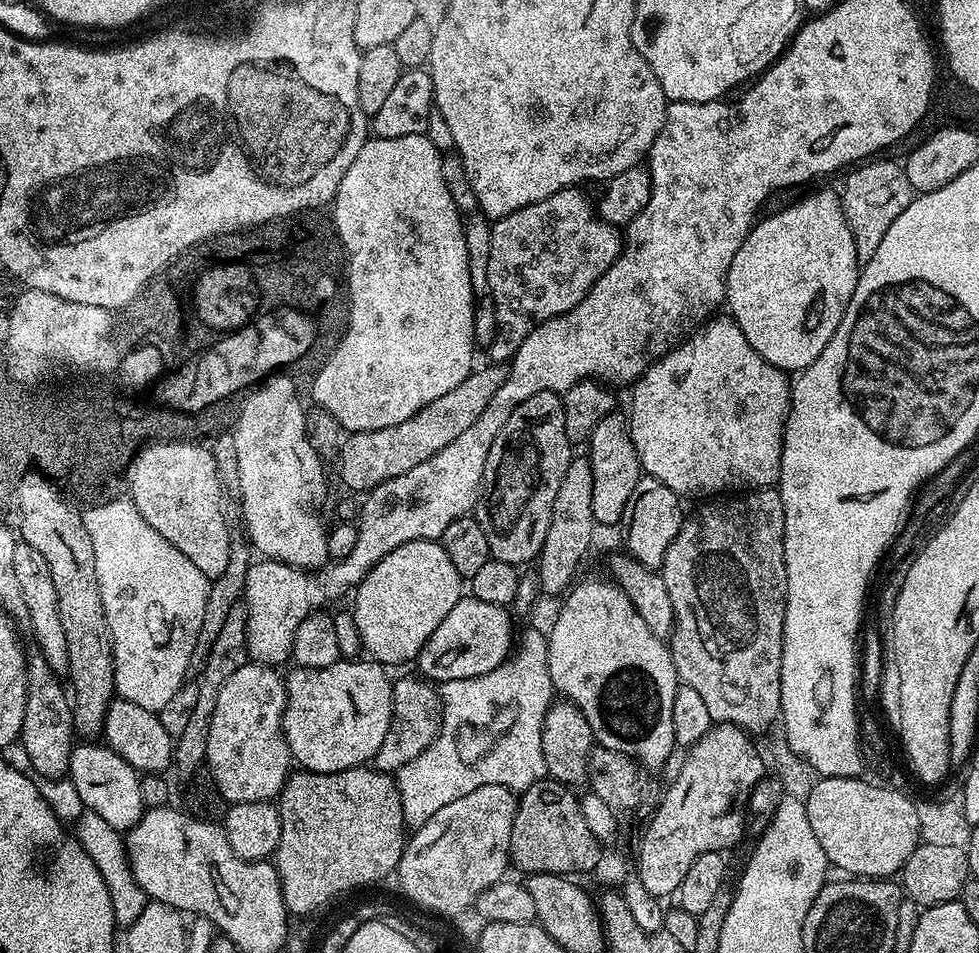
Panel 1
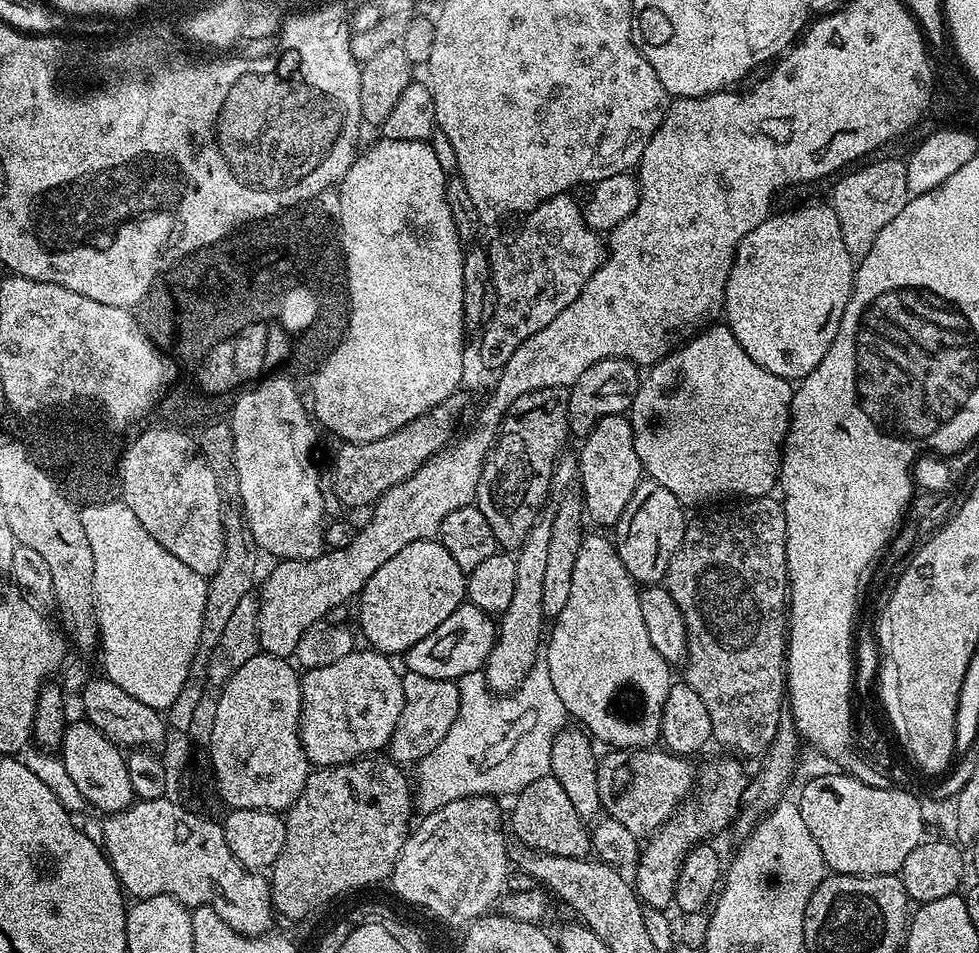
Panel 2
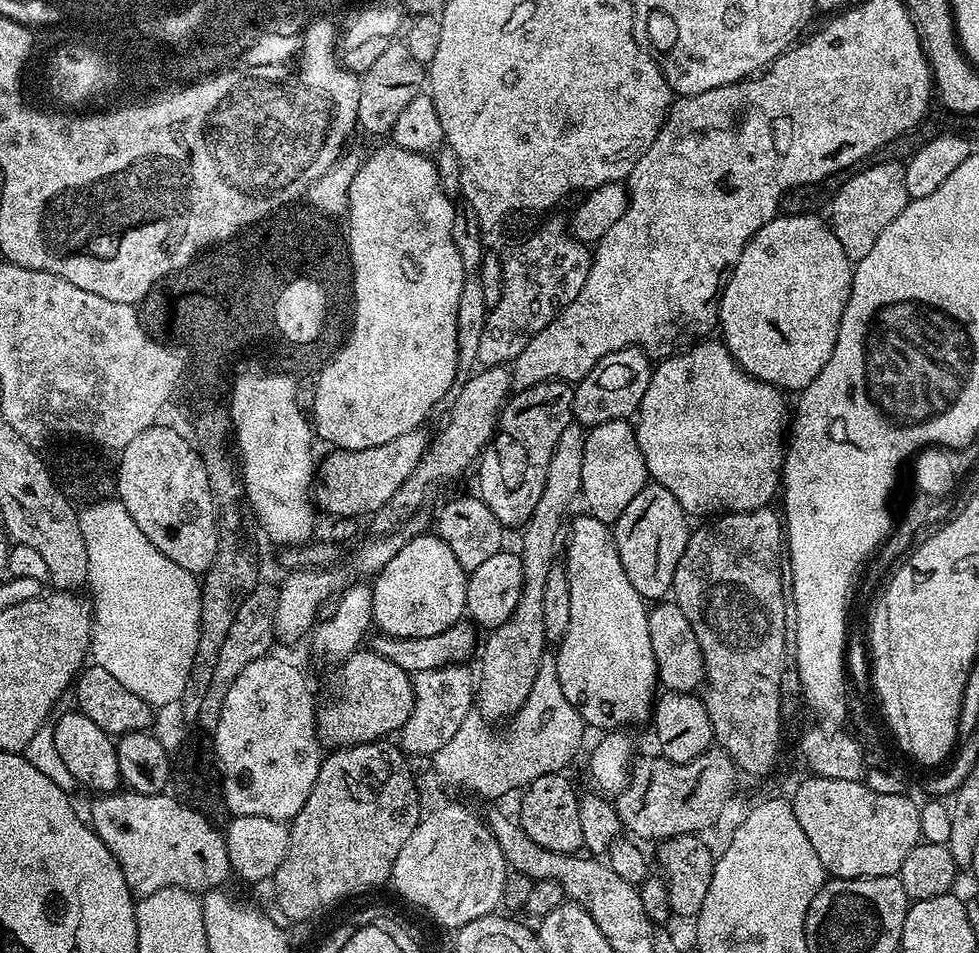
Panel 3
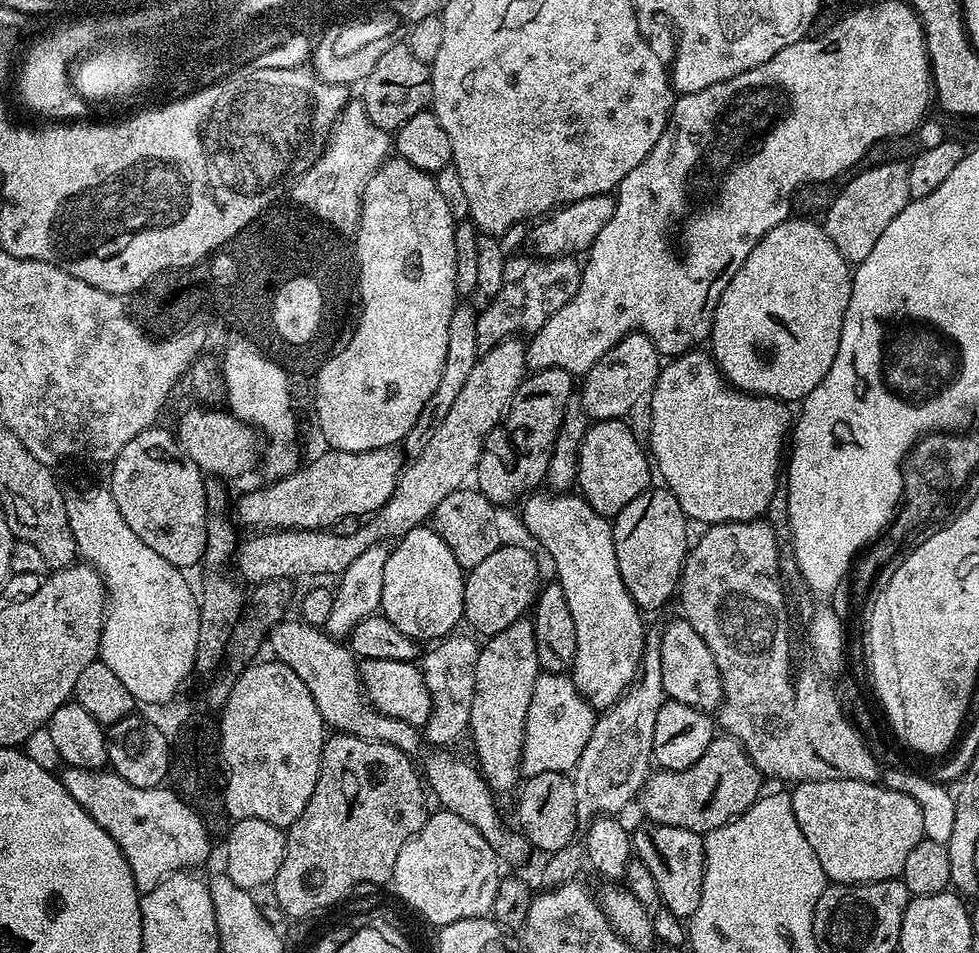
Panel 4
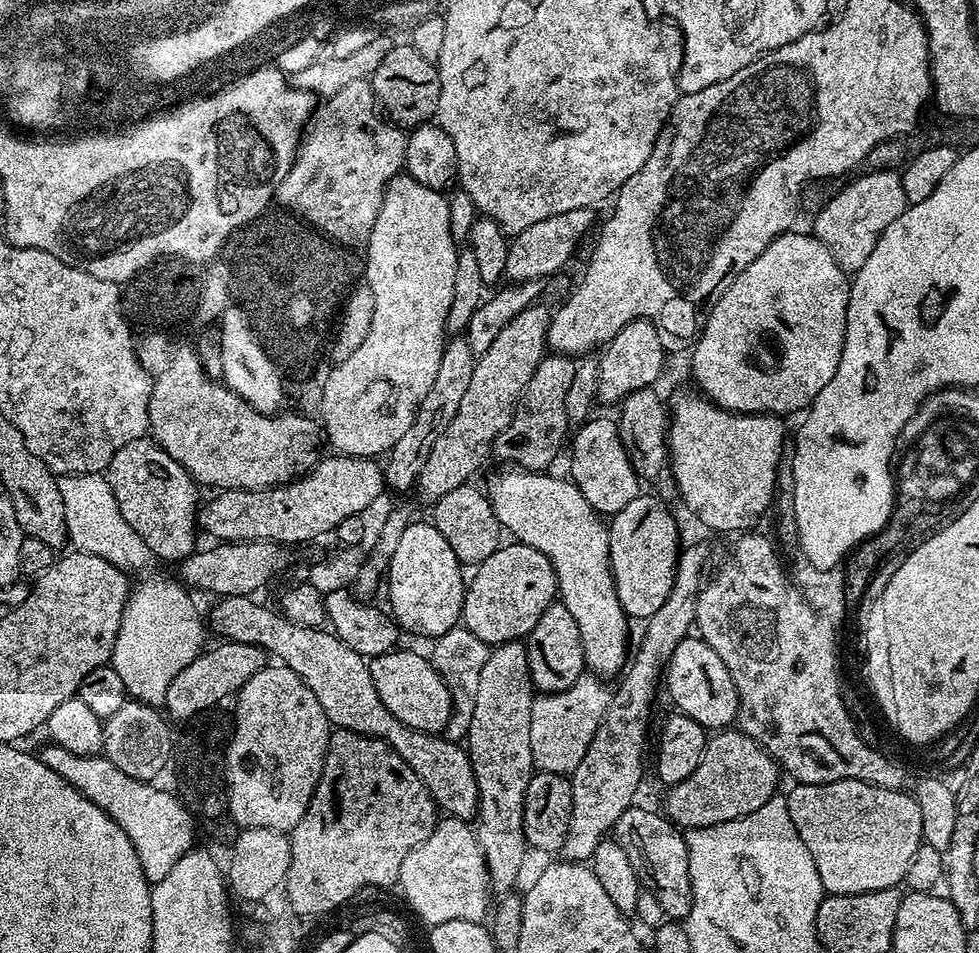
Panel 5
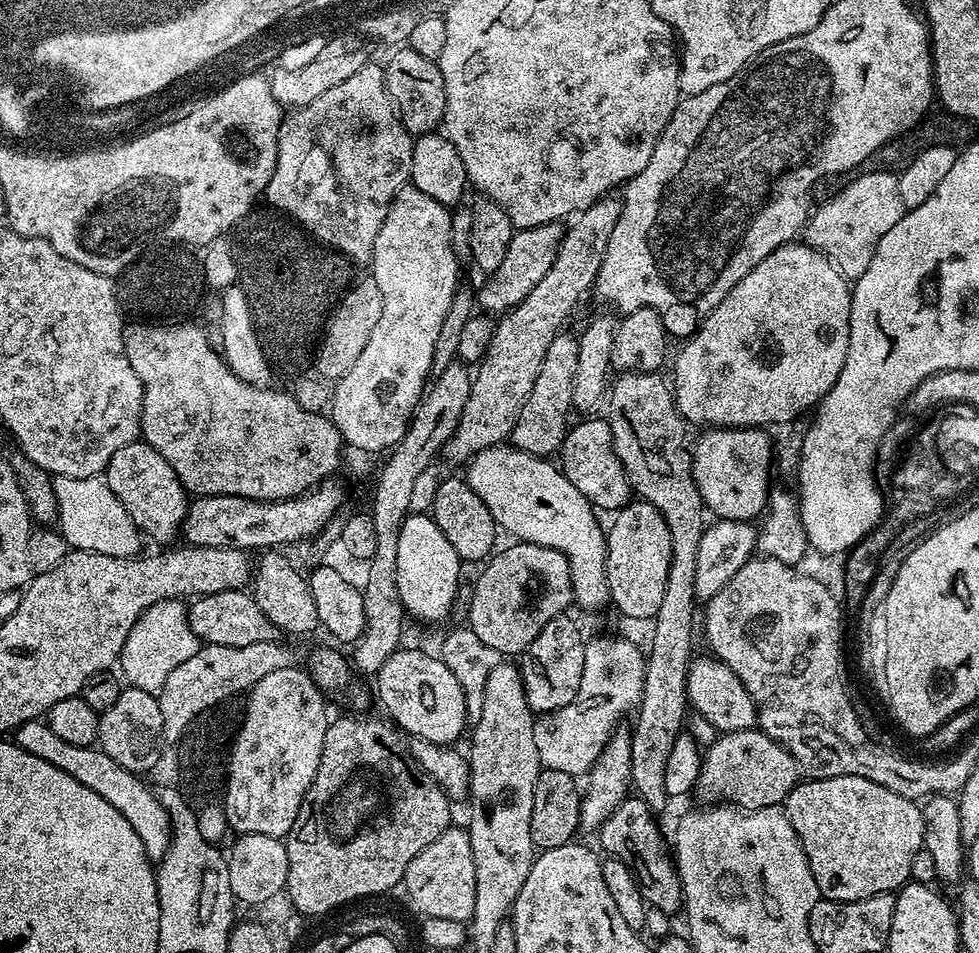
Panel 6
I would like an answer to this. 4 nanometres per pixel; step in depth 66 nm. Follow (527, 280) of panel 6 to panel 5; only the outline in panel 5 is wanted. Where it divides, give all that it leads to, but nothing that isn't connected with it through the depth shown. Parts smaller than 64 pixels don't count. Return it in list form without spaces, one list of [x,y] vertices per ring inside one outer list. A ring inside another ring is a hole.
[[[590,208],[566,210],[566,214],[554,214],[554,218],[542,218],[542,222],[534,222],[534,226],[515,233],[508,245],[505,277],[512,282],[523,282],[541,281],[544,276],[554,275],[571,258],[580,244],[580,239],[591,230],[596,214]]]

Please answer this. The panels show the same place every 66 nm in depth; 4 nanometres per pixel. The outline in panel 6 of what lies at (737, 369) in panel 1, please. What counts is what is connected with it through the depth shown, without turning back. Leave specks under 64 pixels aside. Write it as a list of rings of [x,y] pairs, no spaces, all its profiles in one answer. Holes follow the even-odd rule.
[[[712,426],[696,440],[691,449],[692,477],[704,500],[704,507],[721,520],[755,521],[768,500],[768,471],[774,468],[773,443],[760,428]]]

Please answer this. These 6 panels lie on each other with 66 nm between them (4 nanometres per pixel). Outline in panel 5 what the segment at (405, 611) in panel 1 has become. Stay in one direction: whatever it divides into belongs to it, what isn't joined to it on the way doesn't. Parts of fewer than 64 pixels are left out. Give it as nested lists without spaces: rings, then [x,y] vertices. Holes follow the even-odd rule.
[[[409,522],[386,569],[387,607],[392,619],[405,633],[427,638],[441,636],[457,627],[462,620],[466,587],[466,576],[460,571],[459,558],[431,522]]]

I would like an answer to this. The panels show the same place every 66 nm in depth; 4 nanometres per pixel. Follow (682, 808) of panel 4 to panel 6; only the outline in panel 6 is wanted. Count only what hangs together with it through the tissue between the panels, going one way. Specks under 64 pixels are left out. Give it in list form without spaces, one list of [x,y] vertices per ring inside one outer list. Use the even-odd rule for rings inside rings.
[[[759,727],[725,732],[715,738],[717,740],[703,753],[701,772],[694,789],[705,805],[723,802],[745,810],[774,808],[783,805],[790,790],[801,783],[800,763]]]

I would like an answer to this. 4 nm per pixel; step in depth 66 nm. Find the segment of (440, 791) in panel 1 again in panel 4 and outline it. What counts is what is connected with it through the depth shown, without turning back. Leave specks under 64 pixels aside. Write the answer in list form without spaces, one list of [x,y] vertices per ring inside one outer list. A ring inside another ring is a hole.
[[[541,671],[530,698],[530,710],[526,714],[521,773],[525,777],[547,772],[571,773],[594,730],[597,717],[597,713],[576,691],[576,685],[567,675]]]

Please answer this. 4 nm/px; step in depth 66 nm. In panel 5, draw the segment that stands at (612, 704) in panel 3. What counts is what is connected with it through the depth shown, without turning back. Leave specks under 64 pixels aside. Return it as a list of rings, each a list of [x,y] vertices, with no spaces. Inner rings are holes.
[[[508,470],[496,476],[486,487],[501,529],[513,532],[515,539],[546,554],[556,571],[558,600],[570,610],[582,634],[584,663],[597,677],[612,676],[625,667],[630,656],[628,624],[610,566],[608,524],[600,513],[582,498],[571,479],[559,480],[544,472]]]

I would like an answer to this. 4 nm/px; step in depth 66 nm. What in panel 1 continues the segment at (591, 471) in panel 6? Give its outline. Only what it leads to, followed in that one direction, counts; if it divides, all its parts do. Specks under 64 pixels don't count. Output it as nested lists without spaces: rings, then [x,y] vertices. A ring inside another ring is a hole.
[[[614,410],[594,426],[594,434],[586,442],[586,455],[590,462],[590,470],[594,472],[594,518],[597,525],[619,525],[622,514],[626,510],[626,502],[630,502],[630,493],[638,486],[642,475],[640,459],[632,441],[632,425],[629,417]]]

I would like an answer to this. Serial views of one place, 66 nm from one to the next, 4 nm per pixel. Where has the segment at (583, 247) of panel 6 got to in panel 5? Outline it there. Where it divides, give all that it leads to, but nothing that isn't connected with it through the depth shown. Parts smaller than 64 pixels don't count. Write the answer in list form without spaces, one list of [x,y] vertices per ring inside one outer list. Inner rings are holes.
[[[544,302],[531,304],[518,314],[518,318],[502,326],[494,342],[490,342],[490,350],[476,358],[474,374],[458,412],[450,418],[450,426],[442,430],[438,442],[434,442],[430,458],[426,458],[426,466],[422,466],[418,481],[422,499],[435,502],[442,494],[450,494],[450,490],[469,483],[472,475],[483,466],[484,459],[493,451],[498,434],[502,434],[511,422],[534,370],[538,370],[538,362],[546,355],[550,321],[552,312]]]

